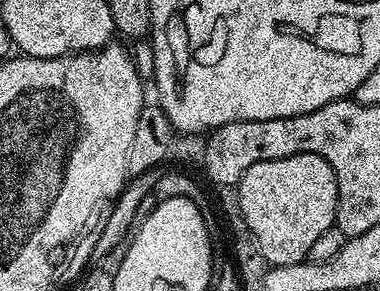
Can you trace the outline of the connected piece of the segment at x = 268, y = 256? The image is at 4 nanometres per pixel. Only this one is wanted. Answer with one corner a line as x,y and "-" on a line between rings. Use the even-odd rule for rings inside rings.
297,154
280,160
264,160
260,164
252,164
248,172
238,181
236,187
236,204
264,256
264,260
270,266
283,266
284,264
296,264
308,259
308,248
328,228
336,225
338,217
338,185
336,176
328,164
315,154

